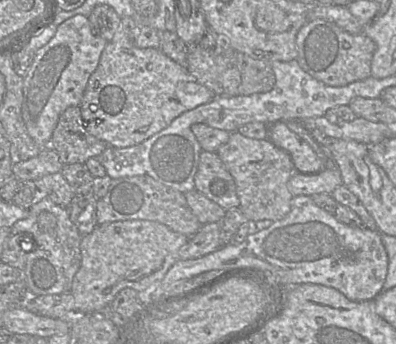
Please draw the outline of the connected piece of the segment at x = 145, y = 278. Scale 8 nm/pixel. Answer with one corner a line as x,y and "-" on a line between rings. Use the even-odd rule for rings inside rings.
151,220
98,224
91,233
82,236
80,241
80,267
70,288
74,298
74,314
102,314
123,288
140,292
160,281
179,260
178,251
188,240
188,236

